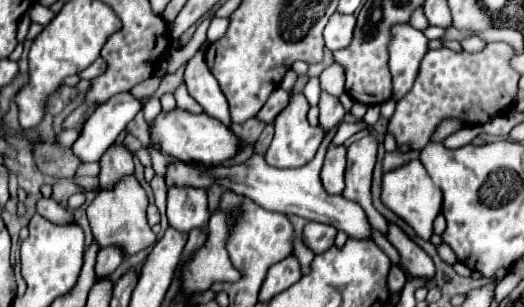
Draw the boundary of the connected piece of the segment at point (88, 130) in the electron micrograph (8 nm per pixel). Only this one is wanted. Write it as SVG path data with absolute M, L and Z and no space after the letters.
M119 93L111 97L99 105L85 123L81 135L71 145L71 153L83 163L99 161L105 149L117 139L117 135L127 127L139 109L141 103L139 99L131 97L131 93Z

